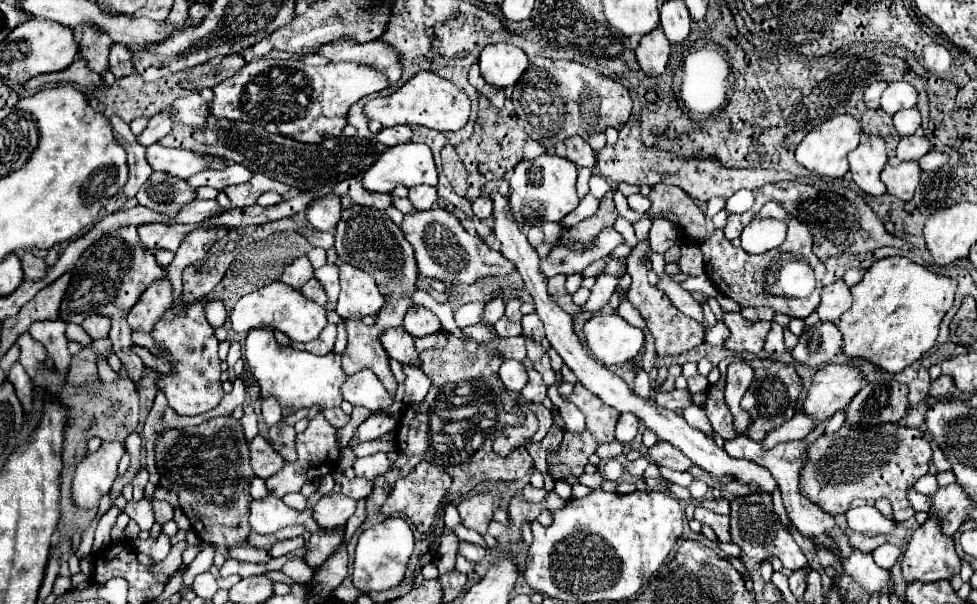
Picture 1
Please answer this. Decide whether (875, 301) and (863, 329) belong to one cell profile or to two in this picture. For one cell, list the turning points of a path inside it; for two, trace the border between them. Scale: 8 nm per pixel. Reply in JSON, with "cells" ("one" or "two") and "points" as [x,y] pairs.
{"cells":"one","points":[[877,320]]}

